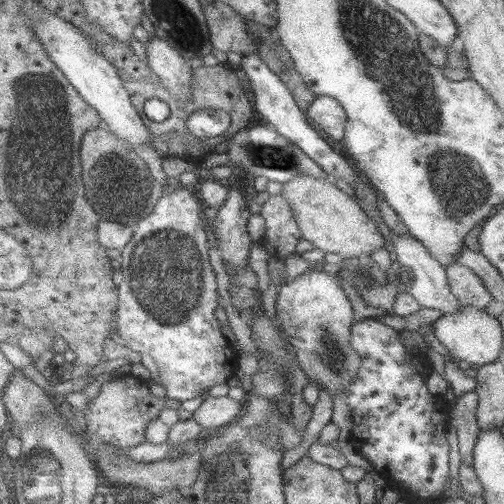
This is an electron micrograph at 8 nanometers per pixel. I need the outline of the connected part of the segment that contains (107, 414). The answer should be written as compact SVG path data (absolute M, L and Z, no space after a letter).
M127 373L115 379L108 379L102 386L101 394L93 400L88 400L85 411L87 432L95 438L101 438L108 444L120 448L133 448L141 444L146 438L149 423L159 416L163 408L180 409L180 401L165 397L161 399L151 393L147 381Z

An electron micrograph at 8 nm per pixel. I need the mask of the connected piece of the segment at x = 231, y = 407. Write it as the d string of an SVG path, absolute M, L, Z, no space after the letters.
M229 396L209 397L193 414L196 422L204 428L219 428L231 425L239 419L246 406Z

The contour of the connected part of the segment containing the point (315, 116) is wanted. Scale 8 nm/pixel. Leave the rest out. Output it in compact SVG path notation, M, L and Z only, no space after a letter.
M318 95L306 111L309 119L319 125L324 135L343 142L346 136L348 114L340 100L329 95Z

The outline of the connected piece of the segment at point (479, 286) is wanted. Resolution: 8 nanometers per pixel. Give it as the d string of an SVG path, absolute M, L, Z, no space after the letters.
M451 264L448 277L452 284L452 291L467 307L485 309L494 299L492 292L485 286L484 280L471 268L461 264Z

